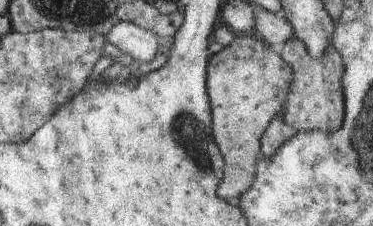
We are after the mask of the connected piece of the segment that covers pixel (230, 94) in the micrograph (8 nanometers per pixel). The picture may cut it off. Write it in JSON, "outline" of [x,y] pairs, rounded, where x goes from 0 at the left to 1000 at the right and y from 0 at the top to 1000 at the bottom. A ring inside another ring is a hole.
{"outline":[[[635,146],[619,199],[560,252],[555,332],[574,615],[606,721],[601,801],[584,827],[584,872],[638,876],[681,814],[684,743],[700,695],[702,597],[724,535],[756,491],[756,465],[764,469],[772,403],[786,367],[786,319],[718,195],[705,190],[684,150]]]}

